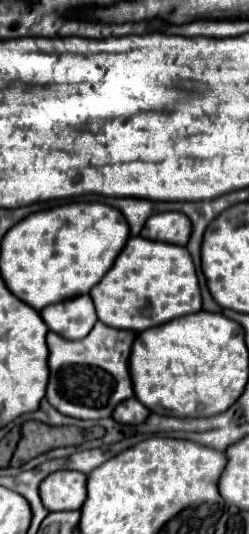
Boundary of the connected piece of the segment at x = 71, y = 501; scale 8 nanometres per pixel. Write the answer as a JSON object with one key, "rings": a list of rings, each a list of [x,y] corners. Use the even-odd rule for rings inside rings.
{"rings":[[[56,471],[40,485],[40,497],[48,511],[80,509],[86,501],[88,477],[80,471]]]}

